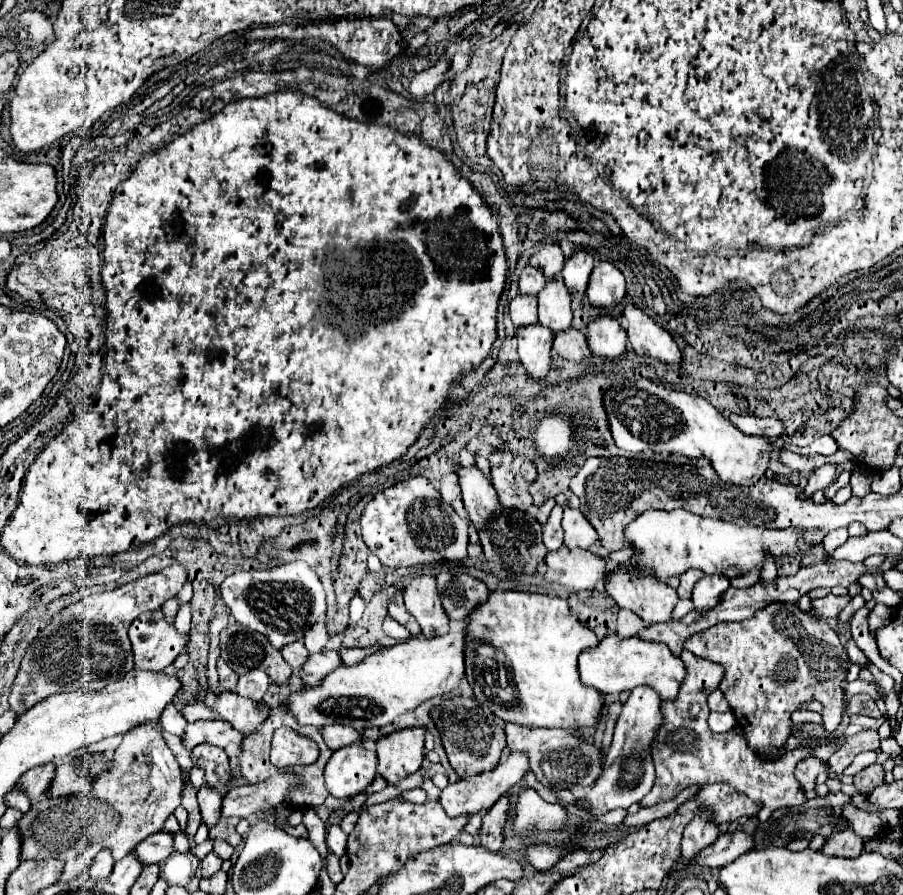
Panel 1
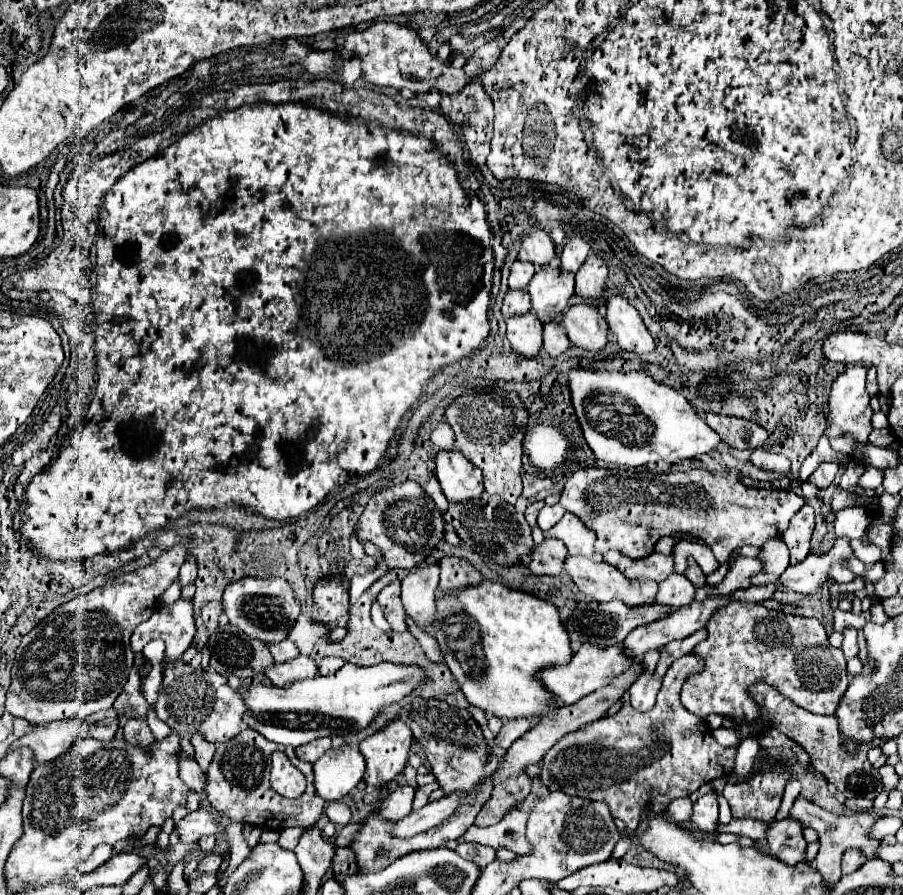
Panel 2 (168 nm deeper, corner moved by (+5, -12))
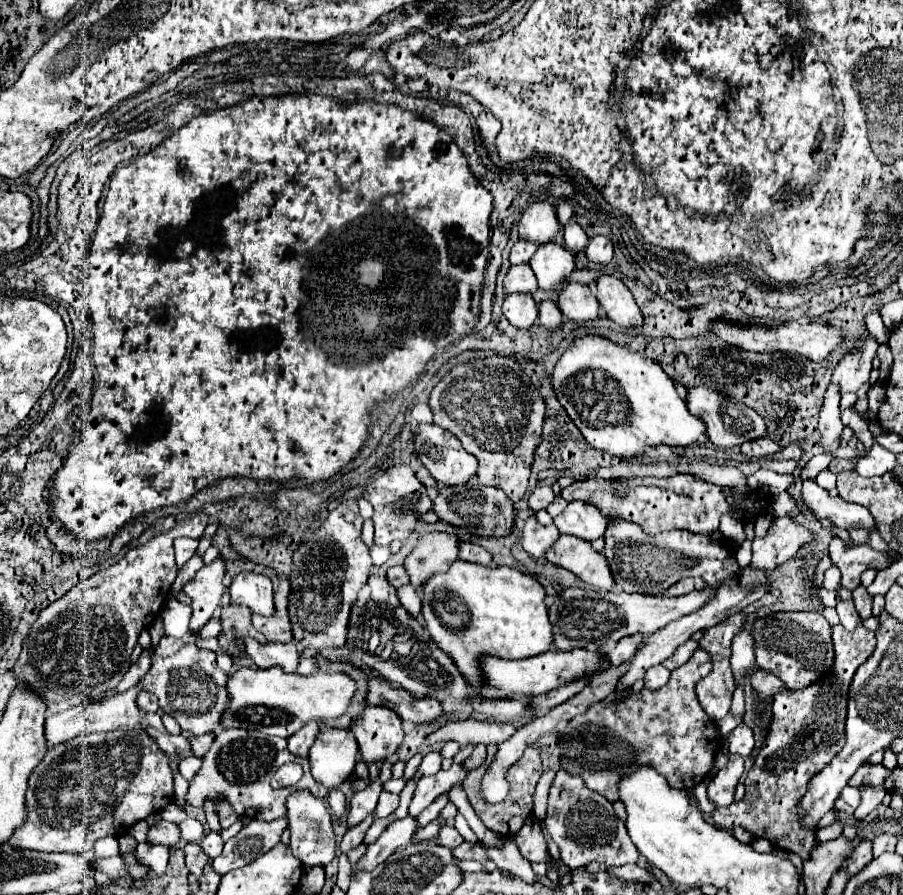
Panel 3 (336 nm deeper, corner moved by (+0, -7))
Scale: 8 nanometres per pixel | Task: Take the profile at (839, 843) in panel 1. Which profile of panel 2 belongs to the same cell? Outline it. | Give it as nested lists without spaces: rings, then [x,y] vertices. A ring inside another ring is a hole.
[[[849,848],[849,850],[843,854],[841,870],[843,870],[843,874],[851,874],[851,872],[855,872],[857,868],[861,868],[863,864],[865,864],[865,854],[863,854],[859,848]]]

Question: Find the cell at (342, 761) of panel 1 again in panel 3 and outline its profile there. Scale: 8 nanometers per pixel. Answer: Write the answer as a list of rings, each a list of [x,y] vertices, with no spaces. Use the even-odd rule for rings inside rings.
[[[322,729],[310,747],[308,759],[312,777],[328,789],[334,789],[354,773],[358,743],[352,731]]]

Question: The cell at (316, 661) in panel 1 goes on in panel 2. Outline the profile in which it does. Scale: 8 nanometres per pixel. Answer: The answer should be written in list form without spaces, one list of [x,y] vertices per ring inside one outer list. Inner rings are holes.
[[[297,656],[297,660],[289,660],[285,664],[275,664],[265,674],[275,686],[289,686],[297,680],[319,676],[319,668],[317,668],[317,662],[313,658]]]

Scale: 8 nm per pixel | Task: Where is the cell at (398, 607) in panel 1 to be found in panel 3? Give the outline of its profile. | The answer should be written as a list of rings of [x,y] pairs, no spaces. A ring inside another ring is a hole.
[[[402,565],[390,567],[386,575],[388,575],[388,581],[390,581],[394,587],[400,587],[400,585],[404,585],[404,583],[410,581],[410,579],[408,579],[408,573],[406,573],[406,569],[404,569]]]

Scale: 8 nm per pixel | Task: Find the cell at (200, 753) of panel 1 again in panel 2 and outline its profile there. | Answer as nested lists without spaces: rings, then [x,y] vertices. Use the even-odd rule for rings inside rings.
[[[193,736],[191,744],[195,746],[195,760],[197,760],[197,764],[203,770],[207,770],[209,764],[211,764],[211,760],[213,760],[213,756],[215,756],[215,744],[205,742],[201,736]]]

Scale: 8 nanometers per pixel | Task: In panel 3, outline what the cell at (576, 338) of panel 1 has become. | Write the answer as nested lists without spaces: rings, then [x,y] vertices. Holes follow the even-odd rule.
[[[546,299],[546,301],[542,301],[538,307],[540,307],[540,309],[538,309],[538,321],[540,321],[546,329],[558,329],[564,317],[562,317],[562,313],[558,311],[556,303],[550,301],[550,299]]]

